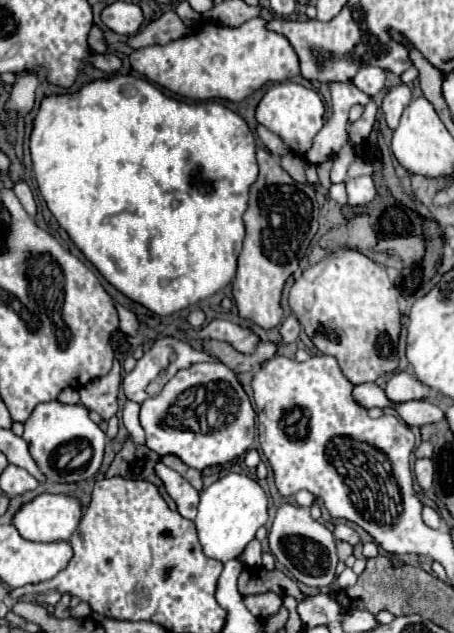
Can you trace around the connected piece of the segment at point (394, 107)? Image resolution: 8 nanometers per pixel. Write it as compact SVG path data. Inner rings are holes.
M395 85L389 89L389 93L383 99L383 113L389 129L395 129L399 125L401 113L405 111L407 103L411 103L411 89L407 85Z

